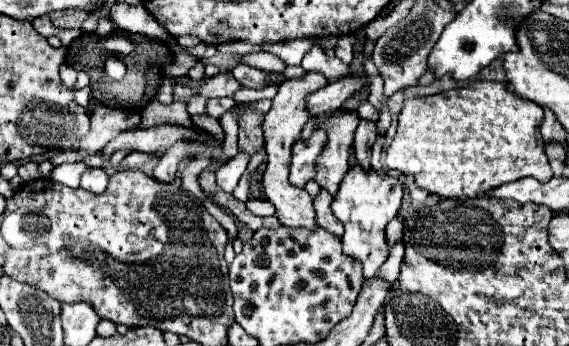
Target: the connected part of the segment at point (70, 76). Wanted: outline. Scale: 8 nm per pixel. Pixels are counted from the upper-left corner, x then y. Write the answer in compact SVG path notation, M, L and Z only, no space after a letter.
M67 64L60 68L60 77L62 82L72 91L75 91L75 82L77 80L77 71Z

